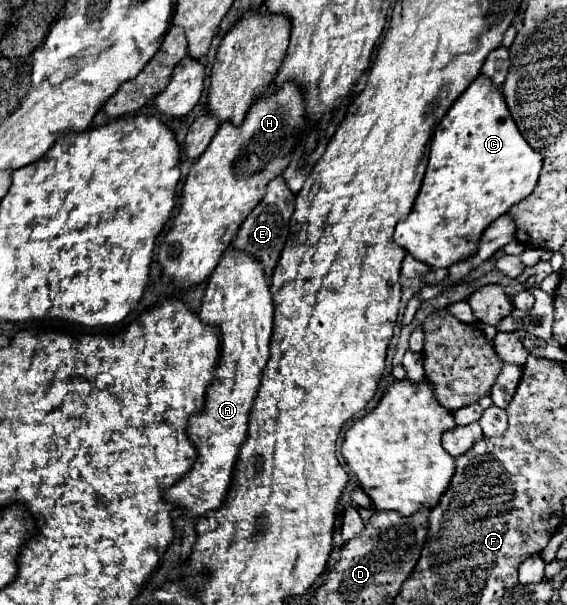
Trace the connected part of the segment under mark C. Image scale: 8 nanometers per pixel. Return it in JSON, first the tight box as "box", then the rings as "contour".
{"box":[393,76,541,268],"contour":[[[477,76],[437,126],[431,138],[429,164],[421,190],[411,214],[395,226],[393,240],[431,268],[449,268],[457,260],[465,260],[465,256],[471,256],[477,250],[485,228],[533,192],[539,180],[541,162],[541,154],[533,150],[517,130],[503,94],[495,90],[487,76]]]}

